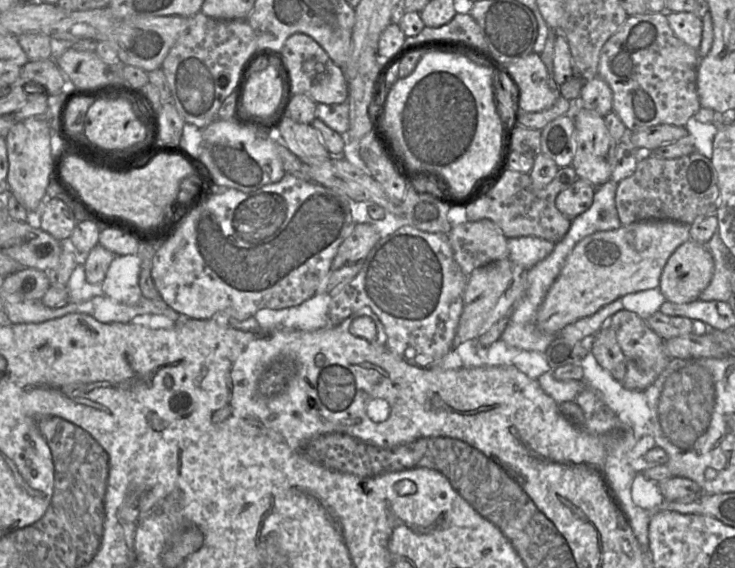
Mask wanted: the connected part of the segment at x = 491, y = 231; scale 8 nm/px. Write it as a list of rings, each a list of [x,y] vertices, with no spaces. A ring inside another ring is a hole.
[[[488,219],[452,226],[447,235],[454,258],[467,276],[477,268],[509,257],[508,238]]]

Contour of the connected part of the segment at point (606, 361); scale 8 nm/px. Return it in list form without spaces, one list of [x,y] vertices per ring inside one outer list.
[[[604,326],[594,335],[591,355],[618,382],[624,379],[626,374],[625,356],[617,342],[615,332],[610,327]]]

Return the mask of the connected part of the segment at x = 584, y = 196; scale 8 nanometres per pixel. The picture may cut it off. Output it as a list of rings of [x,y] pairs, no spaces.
[[[577,178],[567,189],[556,197],[556,207],[568,218],[575,218],[592,205],[595,187],[588,181]]]

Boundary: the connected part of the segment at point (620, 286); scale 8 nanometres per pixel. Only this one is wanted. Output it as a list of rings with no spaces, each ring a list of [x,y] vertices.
[[[649,220],[595,232],[579,241],[568,255],[558,277],[536,313],[536,326],[546,334],[558,334],[565,326],[590,316],[626,294],[659,288],[664,266],[675,250],[690,240],[690,225],[671,220]]]

